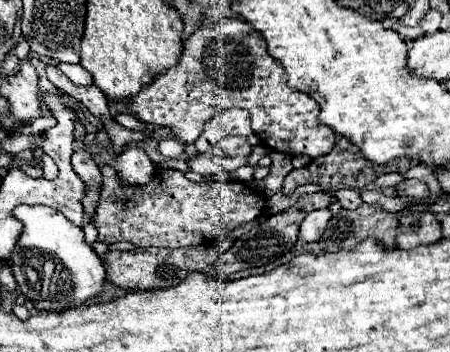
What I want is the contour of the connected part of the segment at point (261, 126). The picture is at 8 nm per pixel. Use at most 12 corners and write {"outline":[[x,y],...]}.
{"outline":[[250,23],[196,29],[128,105],[186,145],[232,107],[286,155],[336,133]]}

